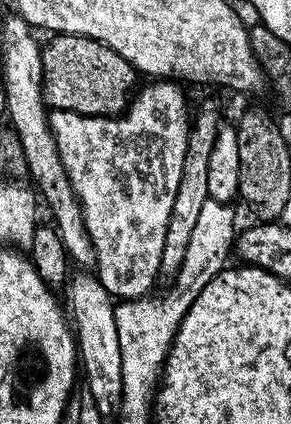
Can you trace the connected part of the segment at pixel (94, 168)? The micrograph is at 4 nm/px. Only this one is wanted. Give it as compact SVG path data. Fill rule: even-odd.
M156 79L143 89L135 90L134 96L128 103L128 108L123 115L115 117L87 117L78 115L74 111L62 111L54 109L49 112L48 122L52 128L52 134L58 147L58 155L64 164L66 175L72 184L72 190L76 192L77 199L84 212L86 231L92 240L96 265L94 273L99 278L102 287L106 289L113 299L135 301L138 297L147 297L153 292L152 284L157 284L160 264L162 263L162 243L166 243L166 227L170 223L170 211L174 211L174 195L178 191L178 182L182 180L182 163L186 159L186 147L188 146L188 130L190 128L190 109L188 113L188 101L184 93L179 89L177 82L172 79Z

